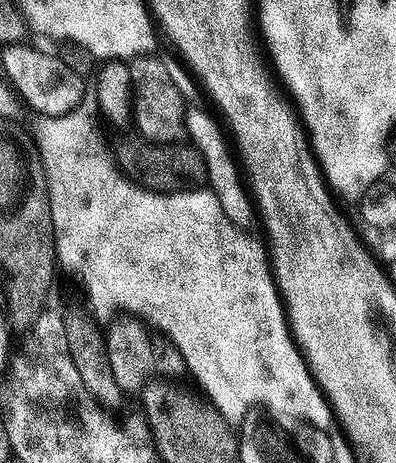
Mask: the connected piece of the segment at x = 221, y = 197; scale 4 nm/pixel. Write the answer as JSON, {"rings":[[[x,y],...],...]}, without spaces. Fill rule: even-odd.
{"rings":[[[189,108],[185,114],[187,136],[189,138],[192,136],[190,138],[191,144],[204,156],[208,171],[207,188],[212,190],[212,194],[216,196],[218,203],[222,203],[222,211],[226,211],[226,219],[230,219],[230,223],[234,223],[239,229],[251,230],[252,224],[257,224],[258,221],[258,210],[254,204],[254,198],[245,178],[242,176],[237,154],[226,136],[221,122],[215,116],[213,117],[204,109]],[[219,124],[222,130],[220,130]]]}

